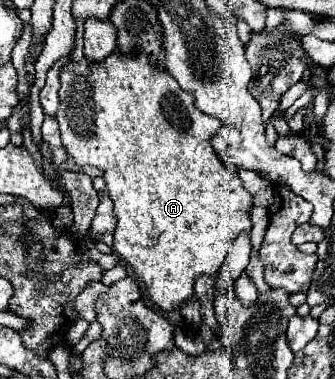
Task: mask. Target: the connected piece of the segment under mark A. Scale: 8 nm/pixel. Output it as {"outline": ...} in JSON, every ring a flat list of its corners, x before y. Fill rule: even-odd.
{"outline":[[114,51,112,55,108,55,106,59,102,59,98,63,88,61,86,57,82,57,78,63,68,61,64,65,64,69,62,69,60,79,62,79,60,109,56,113,56,119,58,119,58,125,60,125,62,145,78,165,94,165,94,167,104,171,104,181,108,185,110,199,114,201,114,215,118,217,118,227,114,231,114,247,116,247,116,251,134,269,138,279,142,279,142,283,146,285,146,293,148,293,152,303,156,303,162,311,170,311,170,309,180,307,182,301,186,301,186,299,190,299,194,295,194,279,200,277,200,275,216,275,220,271,220,267,224,263,224,257,230,251,234,239,242,231,252,229,252,221,250,221,252,195,242,187,240,177,236,173,230,173,226,169,226,165,222,165,222,161,218,161,218,155,214,153,214,149,210,145,210,137,218,129,220,121,210,117,210,115,204,115,202,111,198,111,196,105,194,105,194,95,184,91,184,89,180,89,180,85,174,81,174,77,170,77,170,73,166,69,154,67,144,53,124,55,120,51]]}

